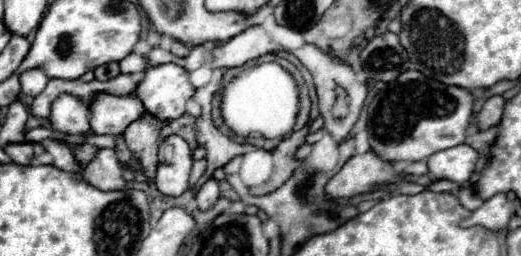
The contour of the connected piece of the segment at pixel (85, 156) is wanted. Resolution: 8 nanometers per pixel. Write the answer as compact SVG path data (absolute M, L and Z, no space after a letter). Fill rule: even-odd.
M79 144L79 146L73 146L73 148L75 148L75 156L77 156L77 160L81 164L87 164L95 156L95 152L97 152L97 148L93 148L89 144Z

